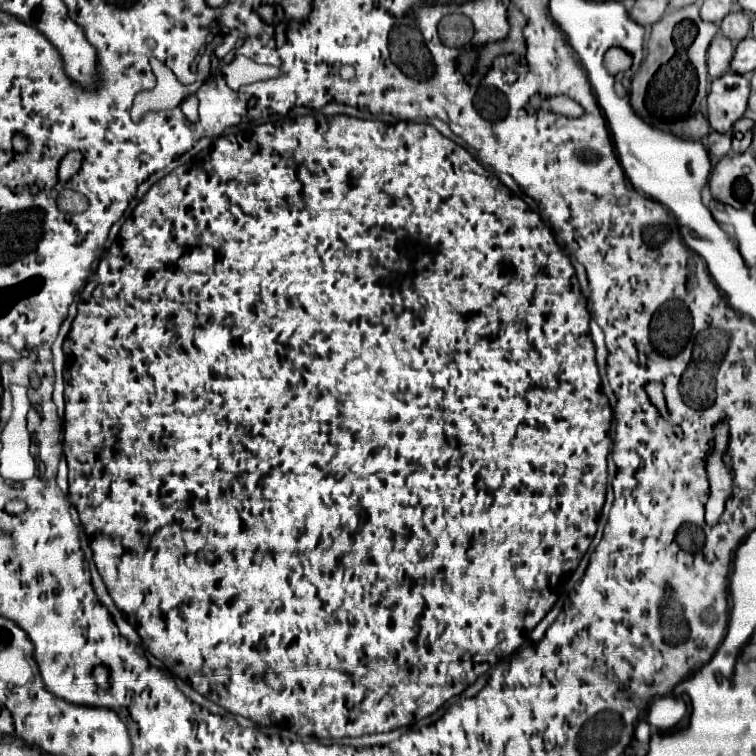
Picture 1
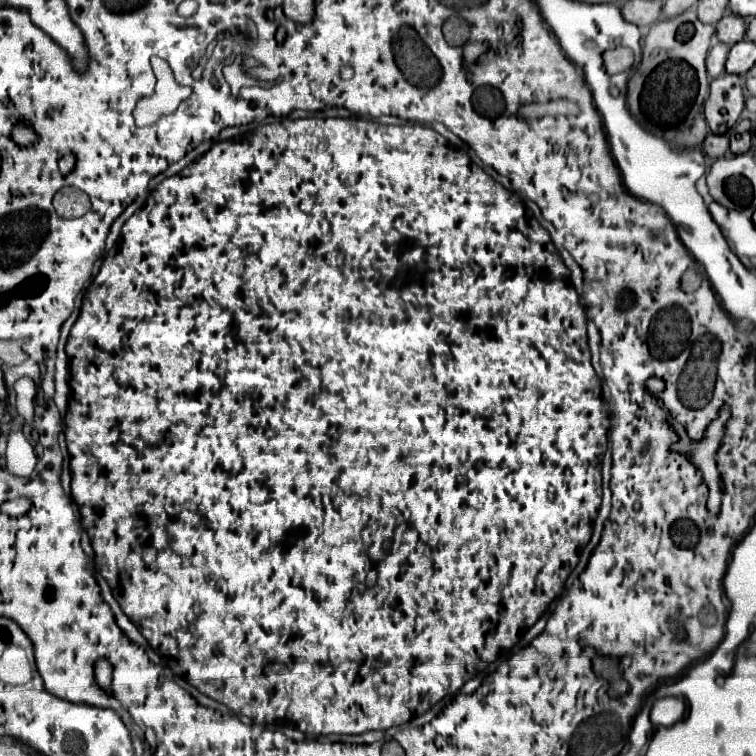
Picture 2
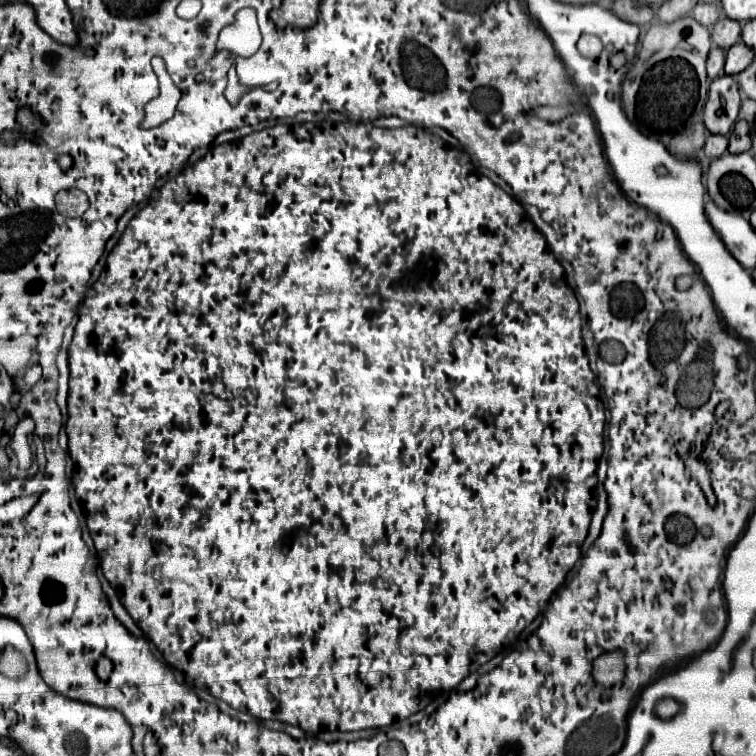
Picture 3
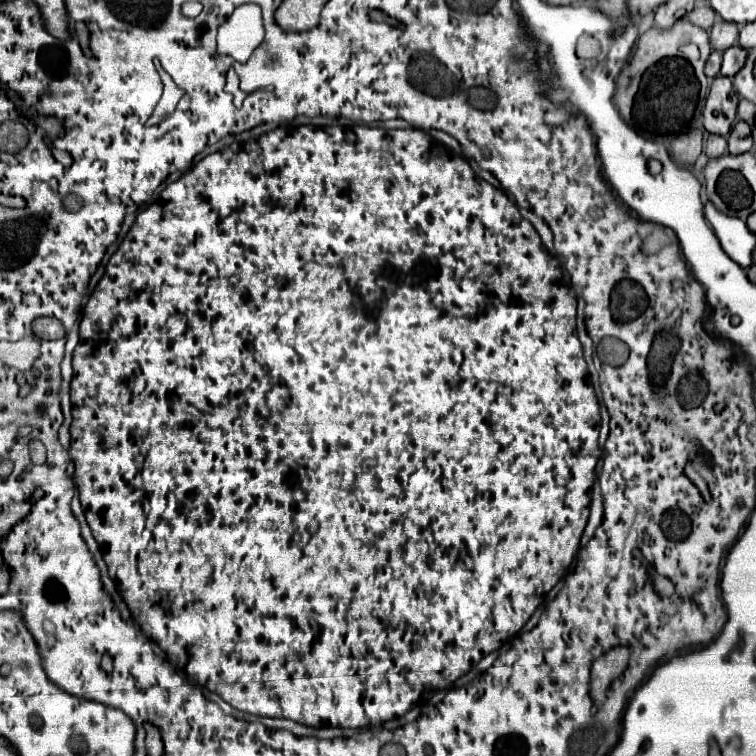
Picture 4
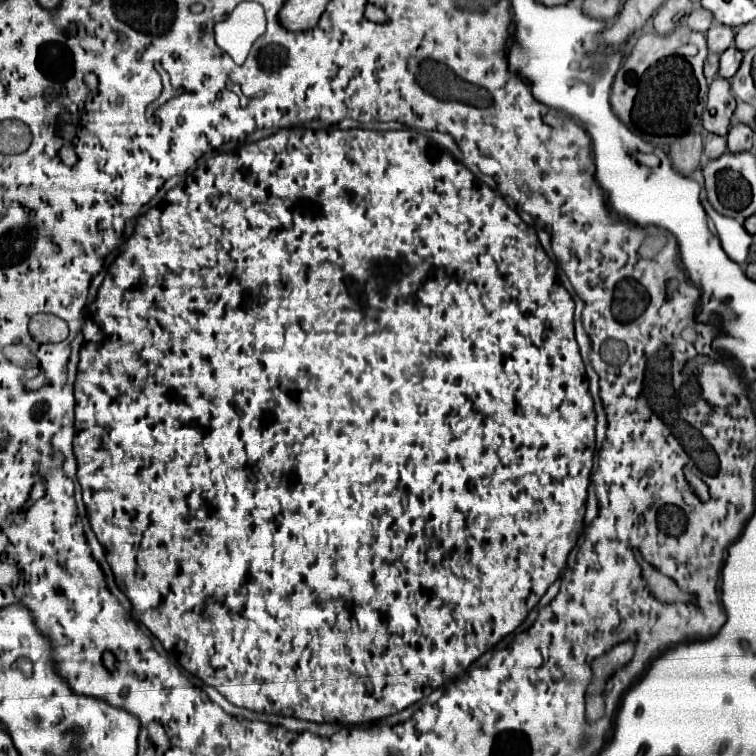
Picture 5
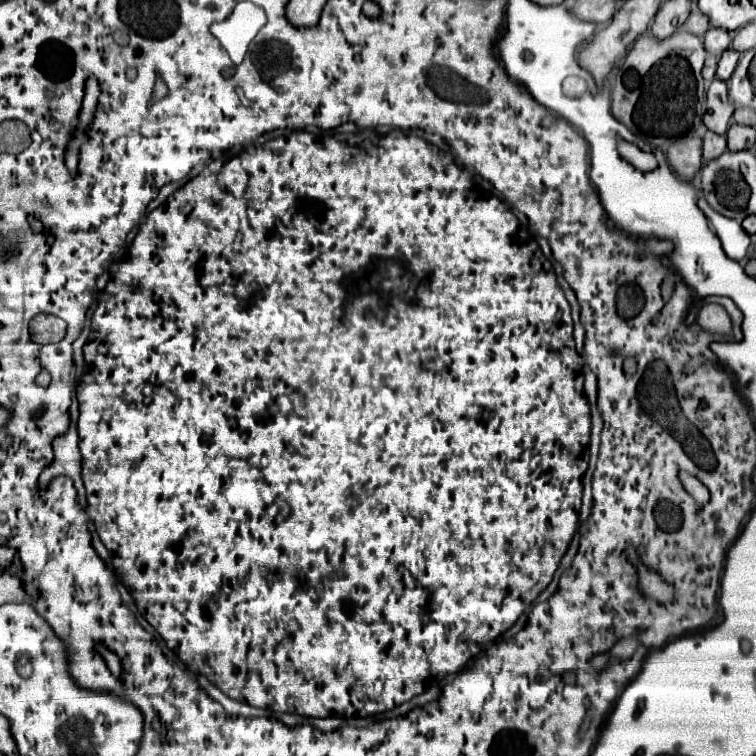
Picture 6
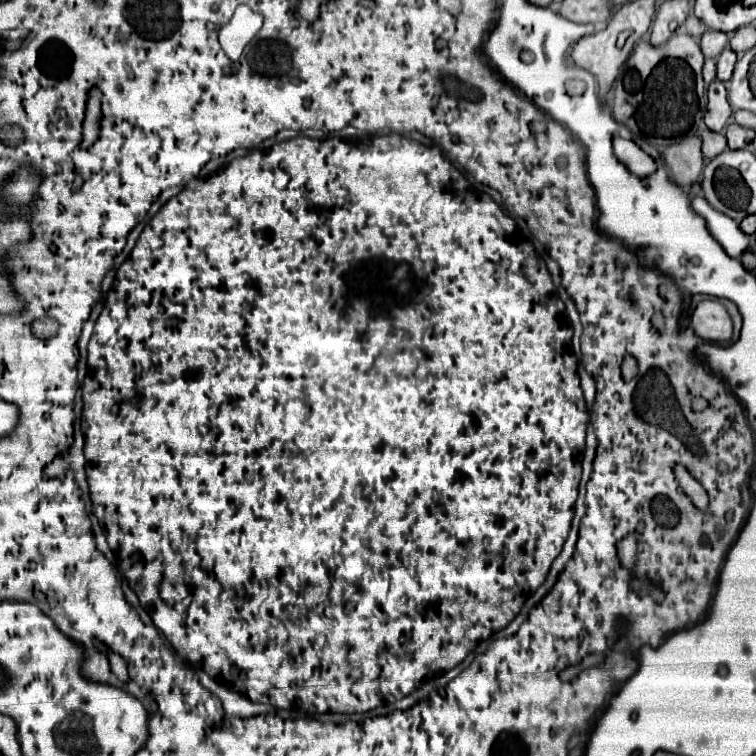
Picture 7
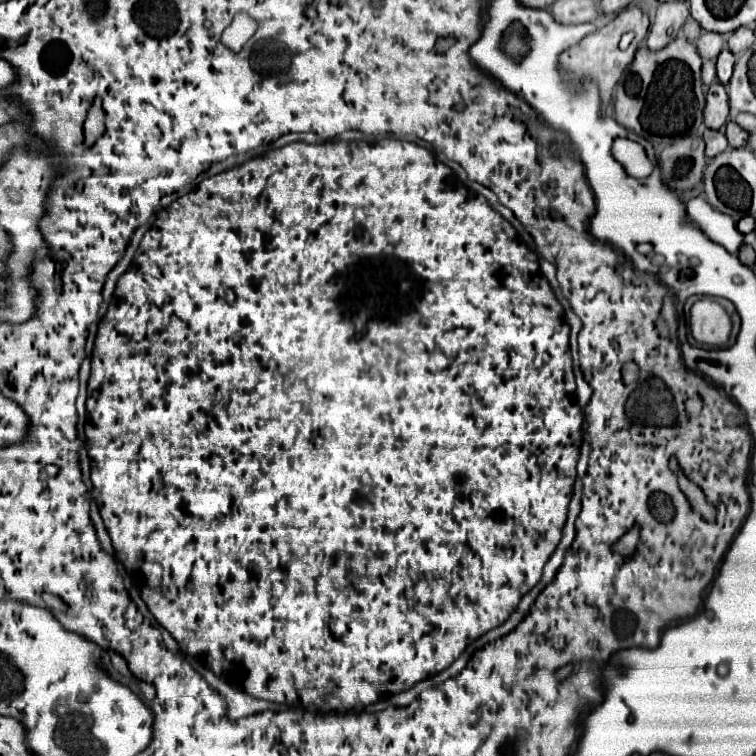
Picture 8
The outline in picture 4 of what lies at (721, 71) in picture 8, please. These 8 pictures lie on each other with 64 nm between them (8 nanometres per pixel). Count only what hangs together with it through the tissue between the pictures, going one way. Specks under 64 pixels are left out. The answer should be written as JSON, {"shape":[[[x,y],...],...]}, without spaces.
{"shape":[[[732,46],[724,52],[724,62],[722,62],[722,74],[724,76],[734,76],[744,64],[746,64],[746,56],[748,52],[740,46]]]}

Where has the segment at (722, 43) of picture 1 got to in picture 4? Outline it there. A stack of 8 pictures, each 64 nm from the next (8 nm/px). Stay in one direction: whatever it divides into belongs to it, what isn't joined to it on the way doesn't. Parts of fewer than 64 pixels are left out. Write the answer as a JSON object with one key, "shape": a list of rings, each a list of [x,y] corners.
{"shape":[[[712,52],[708,62],[706,62],[706,76],[708,78],[716,78],[718,72],[720,72],[720,66],[722,66],[722,52]]]}

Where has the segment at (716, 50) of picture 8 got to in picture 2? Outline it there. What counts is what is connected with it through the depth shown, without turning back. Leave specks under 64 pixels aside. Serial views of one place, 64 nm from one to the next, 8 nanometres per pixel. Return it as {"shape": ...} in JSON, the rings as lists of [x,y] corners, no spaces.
{"shape":[[[726,14],[718,24],[716,24],[716,40],[724,42],[728,46],[744,40],[746,36],[746,20],[736,14]]]}

